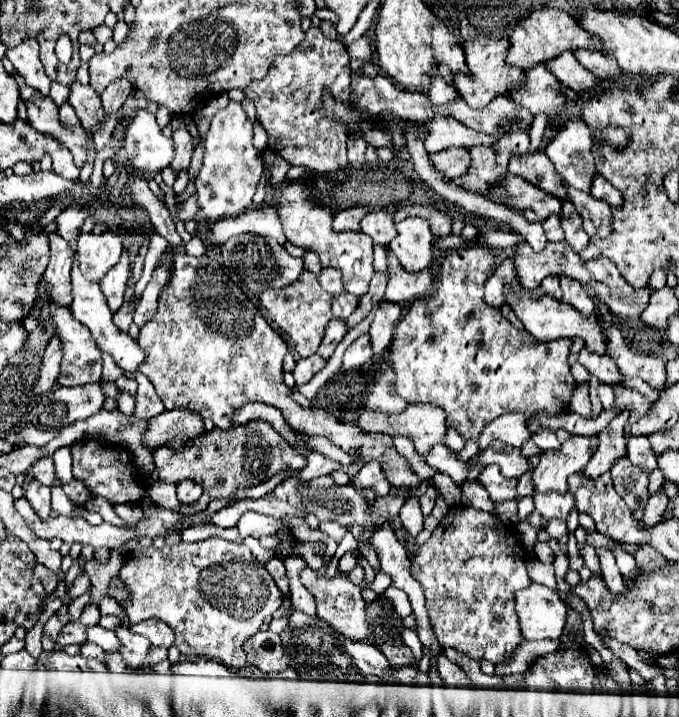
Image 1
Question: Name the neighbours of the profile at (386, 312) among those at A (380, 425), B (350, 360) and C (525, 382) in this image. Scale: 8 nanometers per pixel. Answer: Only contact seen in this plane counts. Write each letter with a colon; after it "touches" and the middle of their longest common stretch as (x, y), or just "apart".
A: apart
B: touches (371, 344)
C: touches (392, 334)

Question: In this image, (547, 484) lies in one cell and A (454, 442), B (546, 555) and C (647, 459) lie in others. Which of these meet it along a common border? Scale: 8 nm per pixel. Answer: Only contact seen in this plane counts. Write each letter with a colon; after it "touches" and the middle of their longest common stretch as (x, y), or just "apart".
A: apart
B: apart
C: apart

